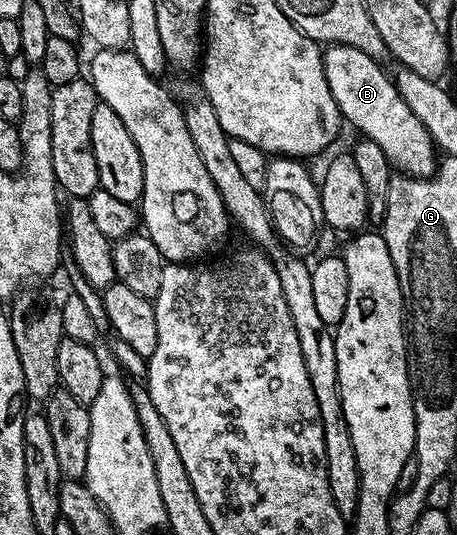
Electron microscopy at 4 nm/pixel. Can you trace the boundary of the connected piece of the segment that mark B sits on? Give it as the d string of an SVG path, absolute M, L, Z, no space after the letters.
M331 45L323 51L323 68L329 81L329 93L333 93L333 101L337 101L340 116L359 127L360 136L377 141L392 168L417 179L428 179L437 170L437 146L425 125L402 100L394 78L379 67L380 60L349 45Z

